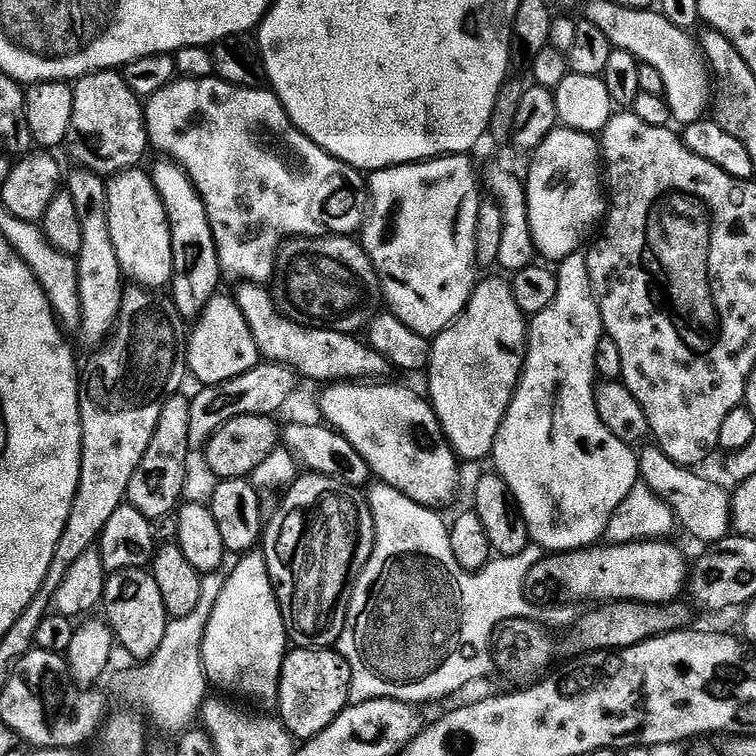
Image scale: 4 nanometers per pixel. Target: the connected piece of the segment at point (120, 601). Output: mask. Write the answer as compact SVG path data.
M151 571L111 573L105 582L103 610L106 623L112 627L115 643L119 647L121 644L136 660L151 661L162 646L170 621L166 602L162 602L162 590L158 590L158 582Z

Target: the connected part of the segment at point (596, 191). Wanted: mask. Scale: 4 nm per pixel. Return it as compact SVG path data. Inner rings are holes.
M560 126L540 143L531 160L526 189L535 251L541 257L544 255L545 261L561 262L583 249L584 239L605 215L602 148L595 135Z

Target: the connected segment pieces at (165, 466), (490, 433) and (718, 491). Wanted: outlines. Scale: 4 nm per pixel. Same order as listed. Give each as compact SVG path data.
M184 394L169 396L163 401L157 428L150 439L149 449L145 452L137 472L129 482L127 503L137 508L147 520L159 522L163 516L177 511L184 492L184 479L188 476L188 456L190 449L190 418L192 401Z
M492 276L489 280L481 279L477 283L460 319L431 341L430 359L426 369L429 392L427 395L440 425L444 428L445 438L461 461L487 461L491 457L496 435L520 384L528 334L529 321L514 298L511 283L507 279L499 280L498 277Z
M652 446L643 453L639 453L640 475L643 483L649 484L652 491L661 500L667 500L672 507L675 519L696 540L715 542L723 540L733 531L732 527L732 496L720 484L699 476L699 471L688 466L676 464L660 451L659 447Z

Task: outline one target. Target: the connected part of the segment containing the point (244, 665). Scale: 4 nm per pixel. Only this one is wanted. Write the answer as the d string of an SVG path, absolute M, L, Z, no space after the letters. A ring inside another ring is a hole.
M252 551L239 557L236 569L227 573L225 588L221 597L213 606L206 626L204 644L201 646L201 658L204 662L208 683L213 689L221 688L224 692L233 692L244 700L253 700L261 704L261 709L272 710L280 699L280 675L284 658L290 651L288 631L284 625L284 615L280 602L276 598L276 585L268 573L268 562L259 551Z

